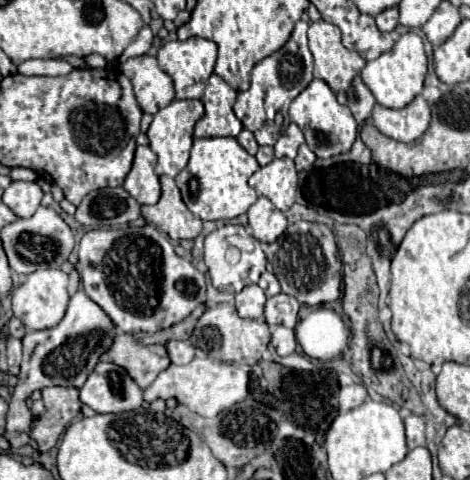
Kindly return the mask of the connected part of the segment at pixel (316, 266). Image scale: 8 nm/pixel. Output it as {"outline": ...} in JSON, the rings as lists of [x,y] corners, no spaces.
{"outline":[[[309,221],[293,223],[277,241],[265,245],[265,255],[281,283],[283,293],[295,297],[299,303],[315,307],[333,303],[341,297],[341,261],[333,231],[327,225]]]}

